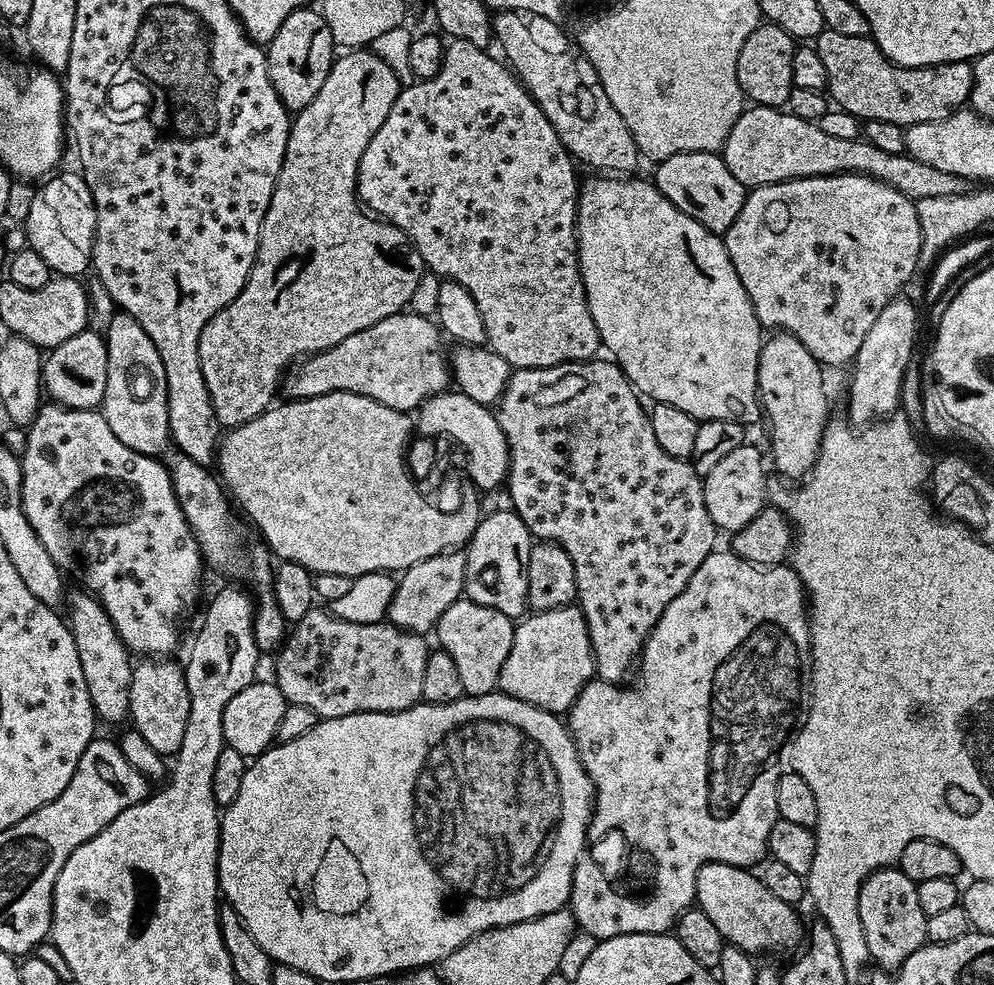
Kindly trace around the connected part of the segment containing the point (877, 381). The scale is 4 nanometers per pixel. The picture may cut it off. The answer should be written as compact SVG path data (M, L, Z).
M893 298L878 314L874 326L862 338L858 354L850 365L852 381L848 384L847 419L856 426L875 424L895 413L900 404L900 387L916 348L916 308L905 298Z

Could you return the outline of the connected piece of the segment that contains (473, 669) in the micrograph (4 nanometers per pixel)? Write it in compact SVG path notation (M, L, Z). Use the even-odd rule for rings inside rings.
M461 598L455 600L438 618L434 629L434 637L439 651L450 654L454 658L454 666L462 677L462 686L469 696L481 696L487 692L497 691L500 682L502 662L506 662L506 654L510 654L510 646L514 638L513 617L502 614L498 610L490 610L490 606L475 604L473 600Z

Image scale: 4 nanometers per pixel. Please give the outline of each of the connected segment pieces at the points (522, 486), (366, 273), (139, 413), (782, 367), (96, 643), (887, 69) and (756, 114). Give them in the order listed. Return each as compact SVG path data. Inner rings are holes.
M593 358L591 360L578 360L575 364L559 364L549 368L517 368L512 377L504 386L504 393L500 395L498 407L495 409L496 421L502 428L502 434L508 443L508 479L506 489L512 499L511 511L526 522L528 532L536 540L554 540L570 554L570 562L574 562L574 582L576 583L575 603L590 634L592 657L596 663L595 675L608 684L620 684L623 676L627 674L628 667L637 663L645 639L652 634L652 627L662 618L666 606L686 588L686 582L706 562L706 558L717 547L716 524L706 514L706 500L704 498L704 482L694 470L688 460L674 458L674 454L666 454L658 441L654 439L654 429L650 427L648 408L642 403L632 383L624 376L617 364L611 359Z
M348 50L340 55L333 59L330 74L326 74L326 82L322 82L322 90L314 94L314 102L310 102L300 112L295 113L291 121L286 142L286 154L282 158L282 170L278 170L278 182L274 186L274 194L270 198L270 206L262 222L256 261L250 270L244 289L240 291L238 298L234 298L234 302L230 302L228 308L218 310L218 314L214 314L210 322L206 322L200 335L198 358L202 366L202 378L206 382L206 390L210 394L210 402L216 419L225 429L237 428L239 424L250 422L258 414L273 407L277 399L275 398L276 392L278 396L278 385L286 369L297 358L307 358L313 356L315 352L324 352L330 346L342 342L342 338L350 338L350 334L358 334L358 330L366 330L366 326L374 326L374 322L382 318L405 311L411 305L408 303L415 298L416 291L420 288L420 279L426 276L424 259L418 254L418 250L413 248L408 235L388 220L369 214L356 194L356 175L358 166L362 162L362 154L366 146L370 146L370 138L374 138L378 126L386 122L386 114L390 114L390 106L394 106L402 86L394 70L390 70L390 66L386 66L386 62L378 58L378 54L370 50Z
M116 310L106 333L106 388L102 411L106 426L114 430L114 438L122 446L130 446L138 454L157 458L170 448L168 431L168 391L166 370L158 346L150 342L150 334L138 326L130 314Z
M776 330L769 336L772 337L769 340L767 337L760 346L756 395L772 431L770 464L785 476L781 476L785 481L799 482L818 458L822 434L830 419L828 392L824 389L825 369L790 333Z
M79 591L67 597L66 623L72 630L74 646L78 650L78 662L82 662L82 678L86 678L86 690L90 690L92 709L103 723L104 720L108 724L120 724L123 720L125 723L129 719L133 657L122 642L114 622L96 597L87 591Z
M827 30L816 37L814 47L826 66L827 95L861 121L894 122L901 126L938 122L950 118L950 114L961 111L971 101L974 70L969 61L907 68L888 60L871 35L850 38L850 34Z
M745 107L726 138L722 155L730 174L748 190L798 178L837 176L843 172L872 176L894 186L894 190L906 194L913 202L922 198L950 198L970 188L970 181L965 176L926 166L926 162L918 162L907 154L878 150L878 146L863 138L834 138L820 129L817 121L798 118L779 108Z

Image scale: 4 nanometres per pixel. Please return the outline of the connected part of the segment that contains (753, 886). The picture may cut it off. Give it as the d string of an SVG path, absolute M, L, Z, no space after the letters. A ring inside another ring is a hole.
M707 864L698 870L696 904L714 922L718 934L729 945L741 948L749 954L756 952L780 952L783 948L799 945L806 936L806 924L800 921L797 909L791 904L774 898L755 871L730 866Z

